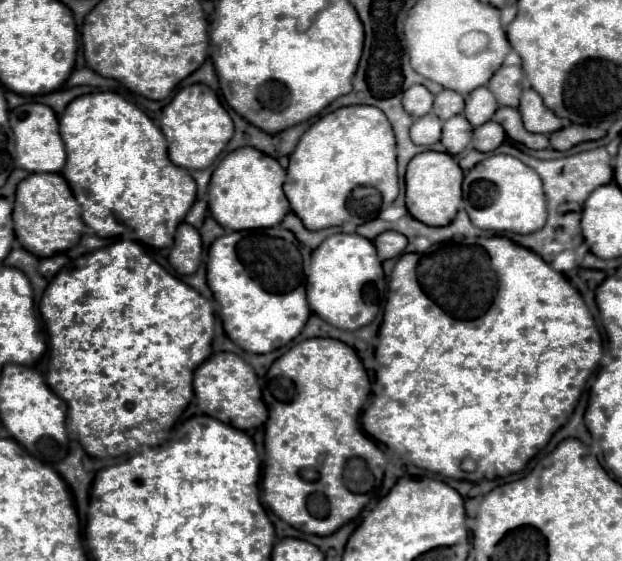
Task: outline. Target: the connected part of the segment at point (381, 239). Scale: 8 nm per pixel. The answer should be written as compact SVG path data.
M386 231L374 239L374 245L378 249L380 259L386 261L392 257L400 257L408 245L408 239L396 231Z

